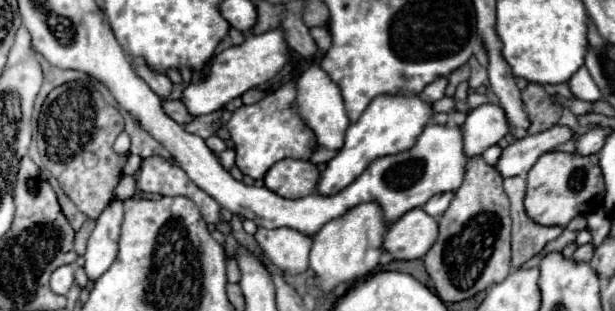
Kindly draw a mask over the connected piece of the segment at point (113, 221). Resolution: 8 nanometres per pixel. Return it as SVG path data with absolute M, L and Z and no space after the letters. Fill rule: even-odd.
M113 198L103 214L97 218L97 226L87 242L85 252L85 272L89 280L97 280L109 270L119 248L119 228L123 220L123 202Z

